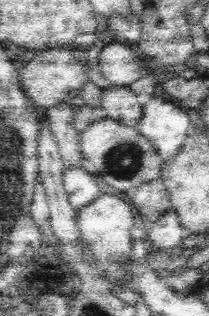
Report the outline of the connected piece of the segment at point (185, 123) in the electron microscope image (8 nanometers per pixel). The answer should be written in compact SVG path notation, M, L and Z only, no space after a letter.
M148 96L143 98L143 116L139 120L138 130L154 145L162 164L173 160L179 154L181 146L185 144L185 140L187 140L193 127L187 111L175 102L168 100L166 97Z

